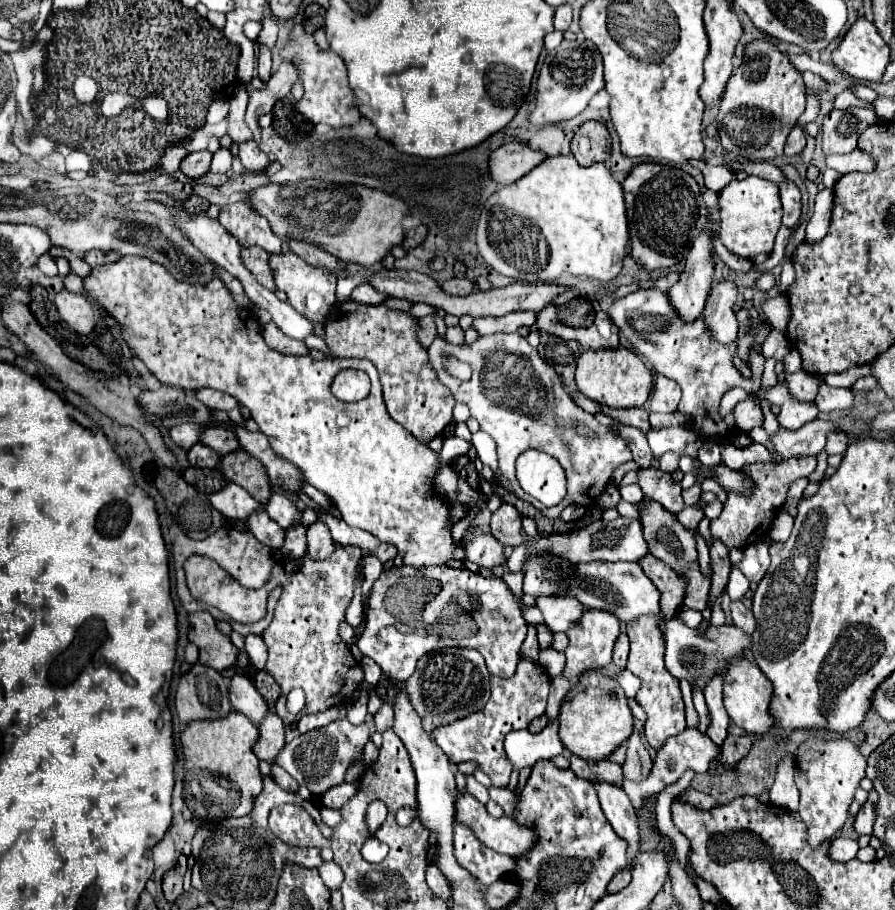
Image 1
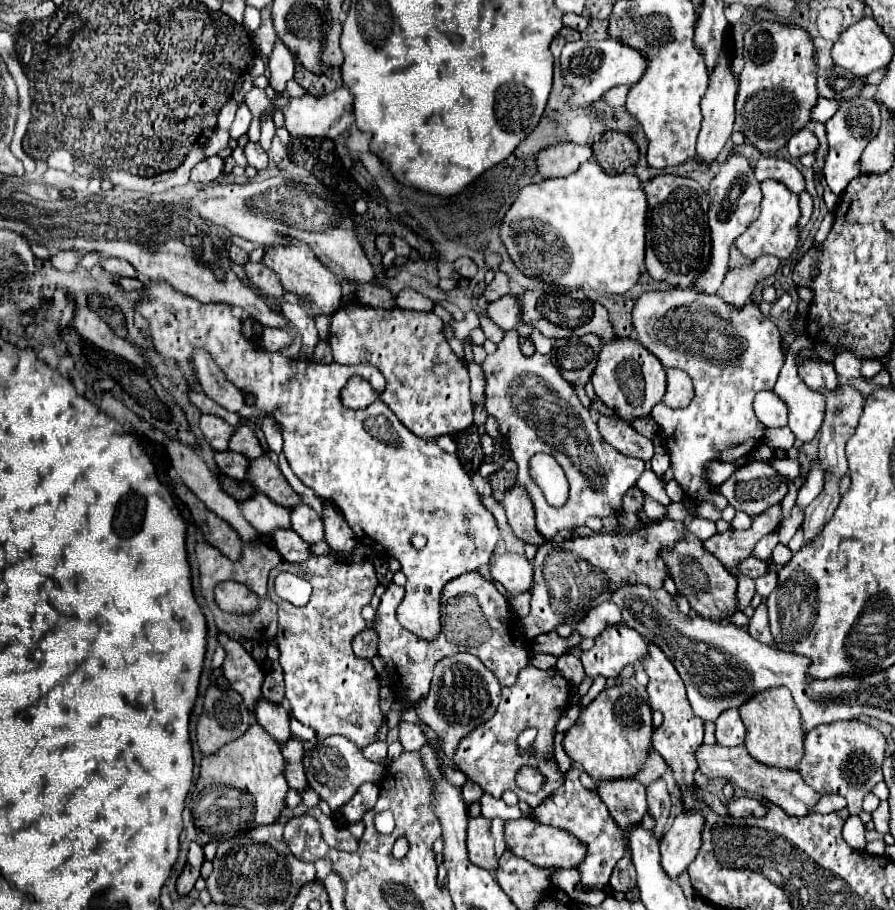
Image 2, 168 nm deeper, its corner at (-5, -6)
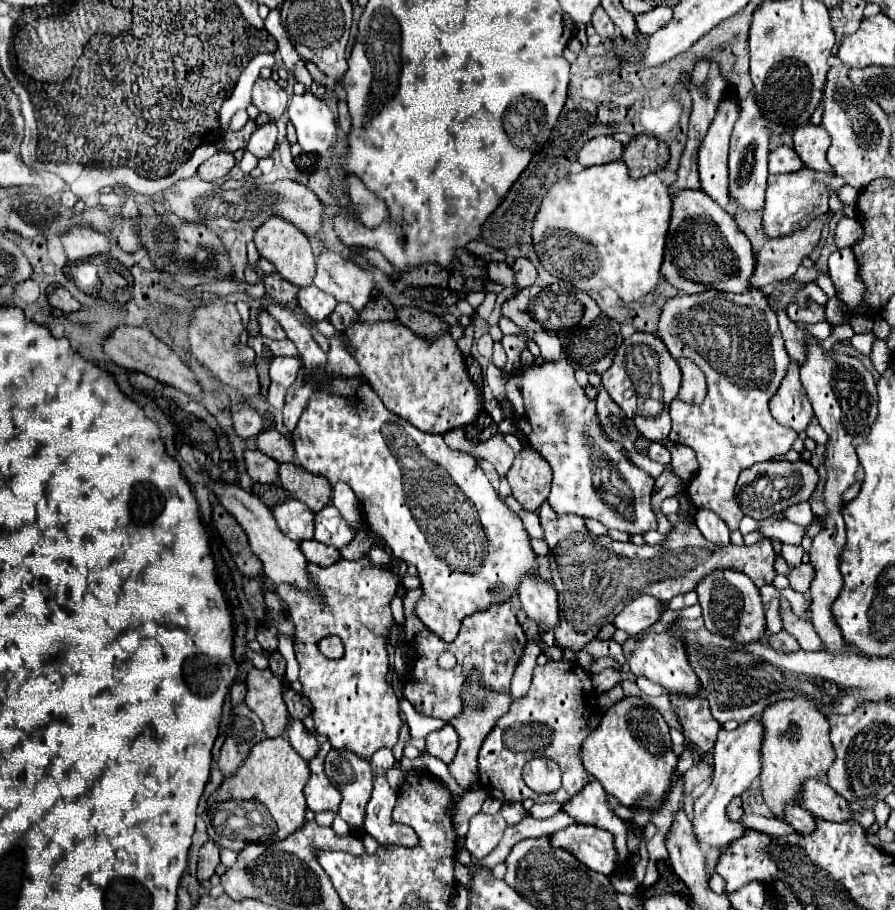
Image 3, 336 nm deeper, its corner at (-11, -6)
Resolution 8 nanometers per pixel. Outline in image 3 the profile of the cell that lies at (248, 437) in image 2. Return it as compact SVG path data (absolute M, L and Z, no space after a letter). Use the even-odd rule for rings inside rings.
M263 430L255 438L255 448L279 464L293 462L293 458L295 458L295 450L293 450L291 440L287 436L281 436L277 430Z

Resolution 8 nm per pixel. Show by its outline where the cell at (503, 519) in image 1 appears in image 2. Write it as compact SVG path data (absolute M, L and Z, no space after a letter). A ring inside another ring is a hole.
M513 484L505 492L503 508L507 512L509 526L513 528L517 538L521 538L527 544L535 544L535 546L541 546L545 542L545 538L535 530L533 502L531 502L531 496L527 494L527 490L523 486Z

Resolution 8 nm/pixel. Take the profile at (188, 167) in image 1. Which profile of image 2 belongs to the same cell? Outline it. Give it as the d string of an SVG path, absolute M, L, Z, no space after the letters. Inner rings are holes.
M209 156L191 170L191 180L195 184L211 184L221 176L221 172L223 172L223 160L219 156Z

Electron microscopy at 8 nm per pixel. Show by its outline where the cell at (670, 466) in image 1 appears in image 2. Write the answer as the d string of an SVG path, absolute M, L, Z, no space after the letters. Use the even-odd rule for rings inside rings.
M673 288L667 292L645 292L637 298L633 308L633 326L637 340L653 352L665 368L681 368L693 378L695 398L687 408L672 409L663 402L651 411L653 420L661 426L665 446L675 468L675 480L685 490L685 496L695 502L709 502L717 510L725 510L727 500L719 494L719 484L711 484L705 466L711 462L735 462L751 454L765 438L767 428L757 420L753 412L753 398L761 390L771 390L783 368L785 356L781 354L781 334L771 318L767 318L759 306L747 302L743 308L727 306L717 294L699 294L691 288Z

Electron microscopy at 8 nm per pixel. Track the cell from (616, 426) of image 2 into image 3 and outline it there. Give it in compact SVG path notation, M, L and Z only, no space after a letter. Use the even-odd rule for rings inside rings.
M603 386L599 388L599 396L595 402L597 402L597 412L599 412L603 432L613 442L619 442L623 446L623 450L635 452L637 450L635 442L639 440L641 434L635 430L633 420L623 414L623 410L611 400L611 396L603 390Z

